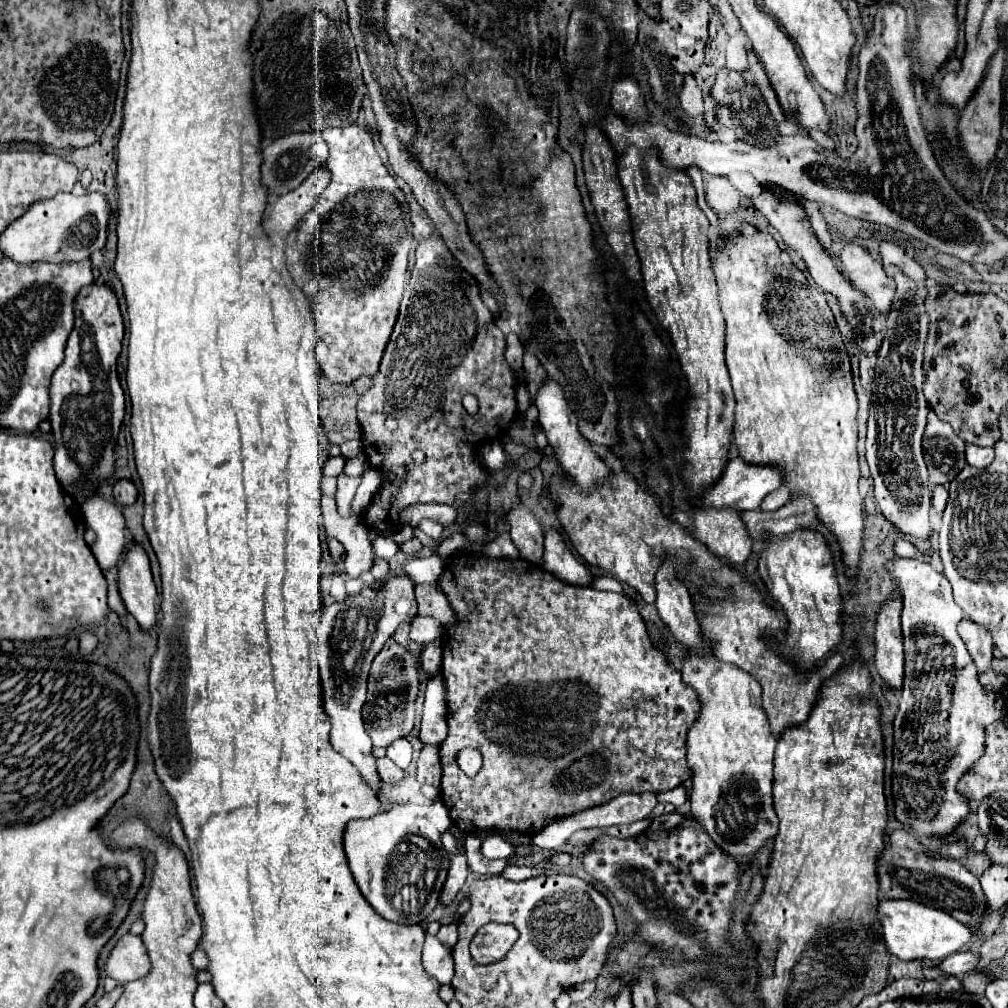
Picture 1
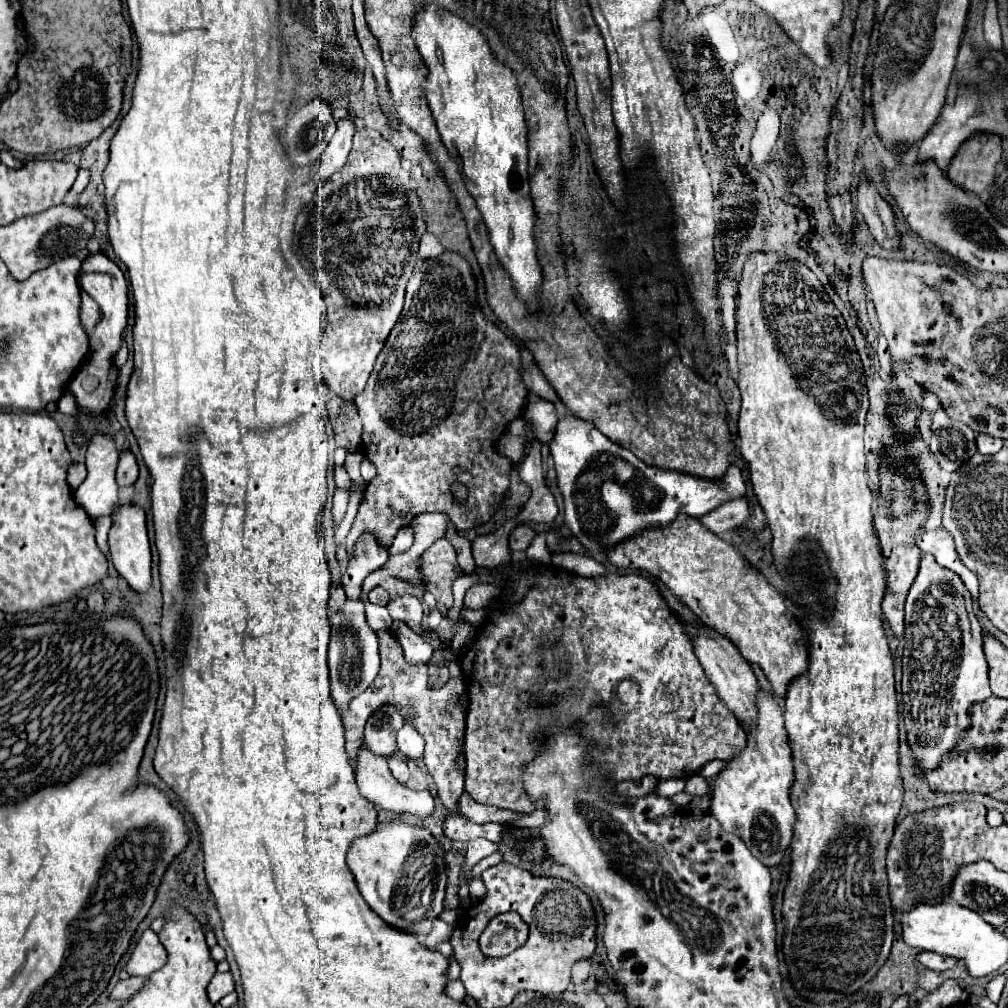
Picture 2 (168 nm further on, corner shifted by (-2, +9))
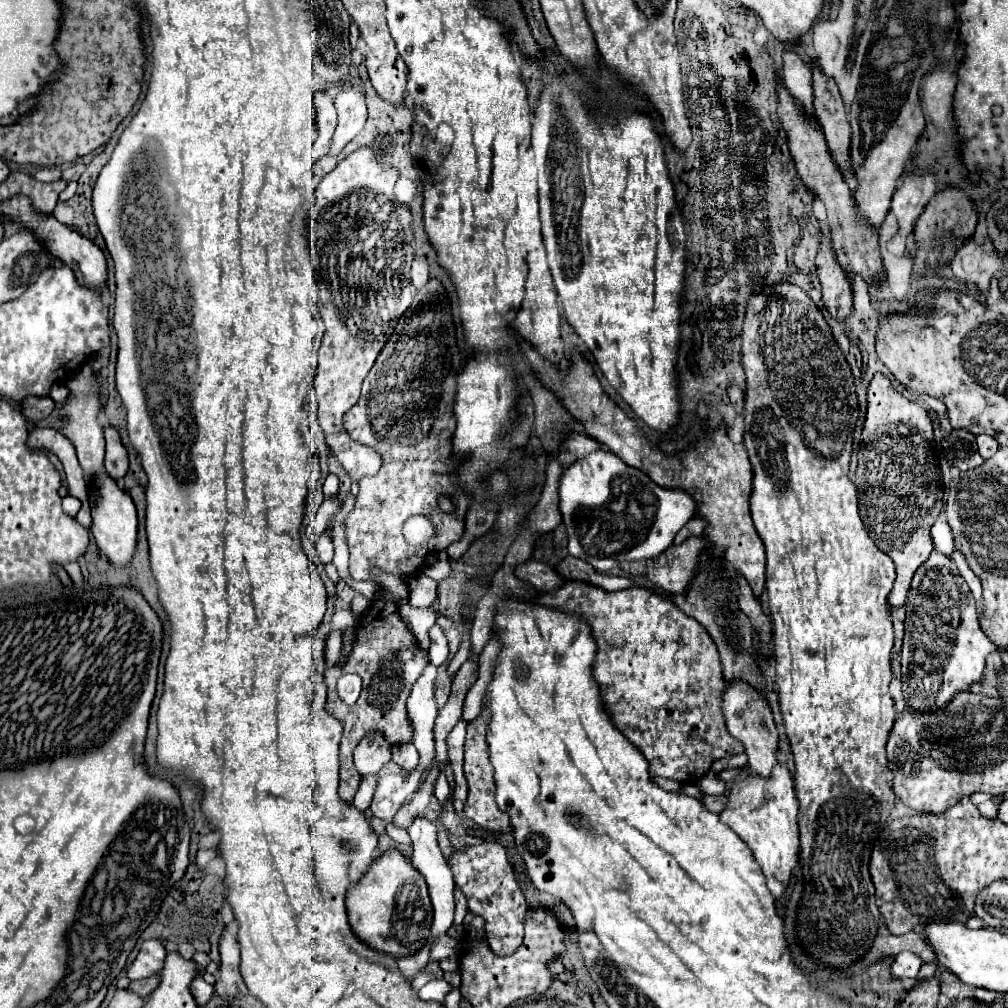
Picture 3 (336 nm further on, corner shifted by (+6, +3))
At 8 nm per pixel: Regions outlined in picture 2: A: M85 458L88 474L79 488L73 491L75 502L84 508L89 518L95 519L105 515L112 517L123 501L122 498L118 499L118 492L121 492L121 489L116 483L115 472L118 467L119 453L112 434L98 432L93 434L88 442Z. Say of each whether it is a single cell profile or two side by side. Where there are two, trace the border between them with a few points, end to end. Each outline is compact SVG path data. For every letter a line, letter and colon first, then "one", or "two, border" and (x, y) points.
A: one

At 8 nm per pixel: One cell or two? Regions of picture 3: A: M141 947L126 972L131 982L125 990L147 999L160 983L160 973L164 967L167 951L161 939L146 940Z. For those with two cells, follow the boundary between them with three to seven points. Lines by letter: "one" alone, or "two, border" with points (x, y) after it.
A: two, border (159, 973), (145, 977), (131, 981)

